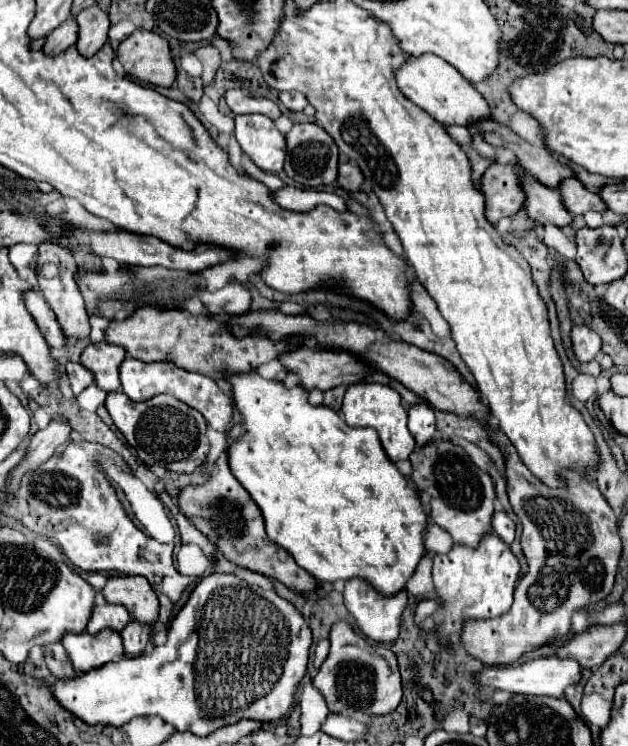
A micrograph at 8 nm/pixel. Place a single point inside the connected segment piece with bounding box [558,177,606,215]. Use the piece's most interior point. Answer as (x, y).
(578, 200)

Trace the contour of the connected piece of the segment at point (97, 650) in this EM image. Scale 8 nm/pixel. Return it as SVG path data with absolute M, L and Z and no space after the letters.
M102 629L96 635L66 633L62 645L66 647L72 665L82 673L98 669L110 661L120 661L126 655L122 637L114 629Z

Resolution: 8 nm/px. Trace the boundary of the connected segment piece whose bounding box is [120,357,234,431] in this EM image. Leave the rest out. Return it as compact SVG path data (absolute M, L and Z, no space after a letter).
M126 357L124 363L120 365L120 381L122 381L122 391L132 401L146 401L146 399L152 399L160 393L172 395L172 397L184 401L186 405L194 407L196 411L200 411L204 415L204 419L218 431L224 431L228 421L234 415L234 407L232 407L230 397L216 385L214 379L200 375L200 373L190 373L186 369L180 369L174 363L168 363L168 361L144 363L144 361L138 361L134 357Z

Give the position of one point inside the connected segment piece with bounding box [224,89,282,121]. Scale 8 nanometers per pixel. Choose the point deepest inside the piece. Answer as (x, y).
(241, 103)

